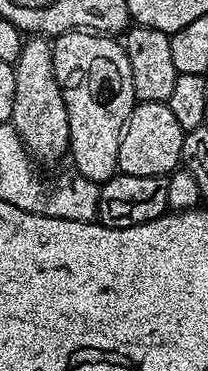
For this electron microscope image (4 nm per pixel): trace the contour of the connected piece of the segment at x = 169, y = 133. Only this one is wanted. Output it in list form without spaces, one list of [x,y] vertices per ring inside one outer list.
[[[142,101],[134,104],[119,143],[120,172],[127,175],[166,176],[181,165],[181,152],[186,130],[179,127],[171,107],[164,101]]]

